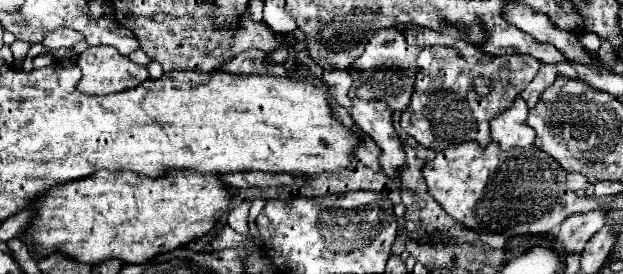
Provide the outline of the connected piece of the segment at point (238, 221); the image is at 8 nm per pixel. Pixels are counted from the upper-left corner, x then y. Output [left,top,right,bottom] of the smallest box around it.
[227,202,255,246]

